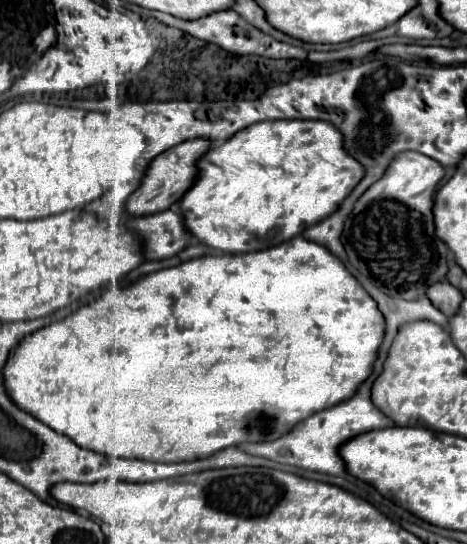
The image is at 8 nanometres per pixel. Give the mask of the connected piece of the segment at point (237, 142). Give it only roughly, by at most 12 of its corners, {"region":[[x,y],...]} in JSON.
{"region":[[325,121],[211,147],[179,205],[225,253],[301,235],[363,167]]}

